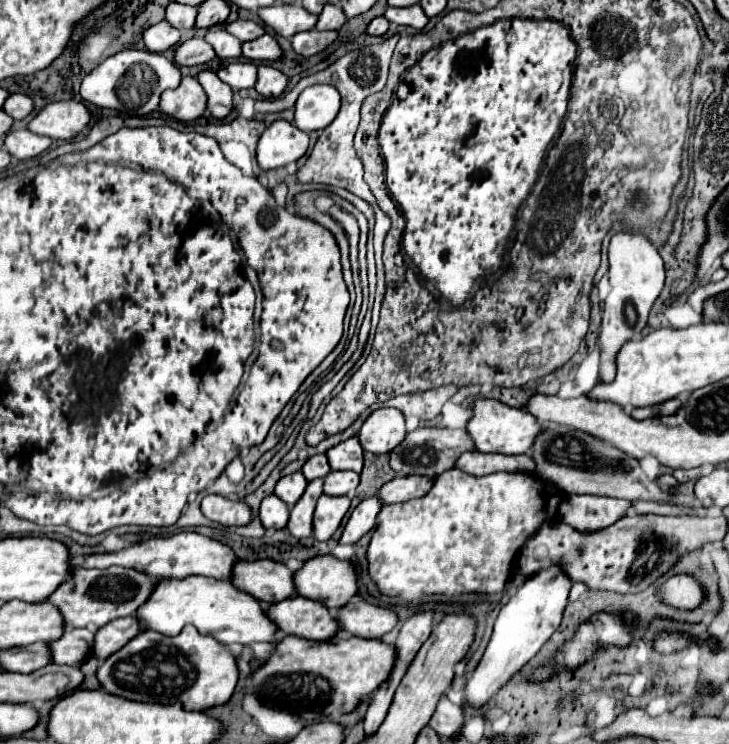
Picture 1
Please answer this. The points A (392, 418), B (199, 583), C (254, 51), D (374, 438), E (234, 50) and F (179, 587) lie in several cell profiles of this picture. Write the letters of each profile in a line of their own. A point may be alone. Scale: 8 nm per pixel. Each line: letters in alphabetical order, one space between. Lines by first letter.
A D
B F
C
E

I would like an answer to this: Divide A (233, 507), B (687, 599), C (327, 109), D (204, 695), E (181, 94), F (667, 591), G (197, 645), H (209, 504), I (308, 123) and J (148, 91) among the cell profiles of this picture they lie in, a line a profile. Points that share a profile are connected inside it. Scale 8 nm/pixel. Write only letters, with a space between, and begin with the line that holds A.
A H
B F
C I
D G
E
J

